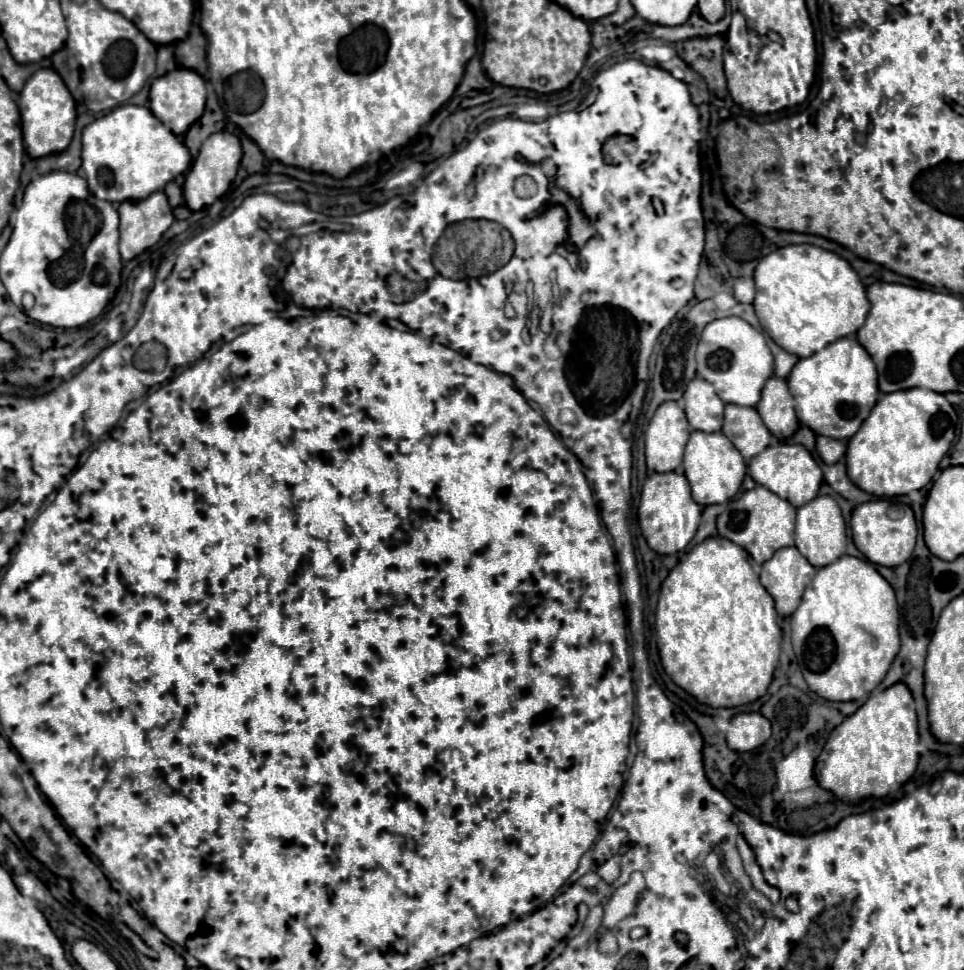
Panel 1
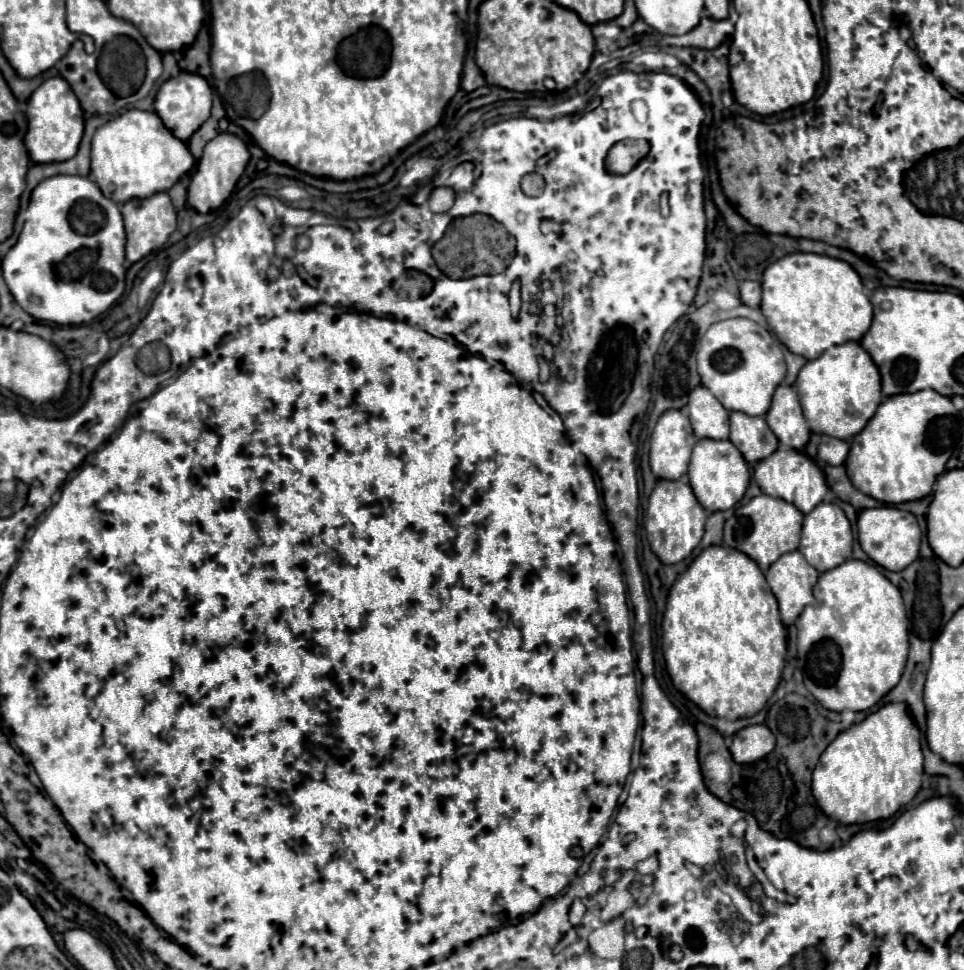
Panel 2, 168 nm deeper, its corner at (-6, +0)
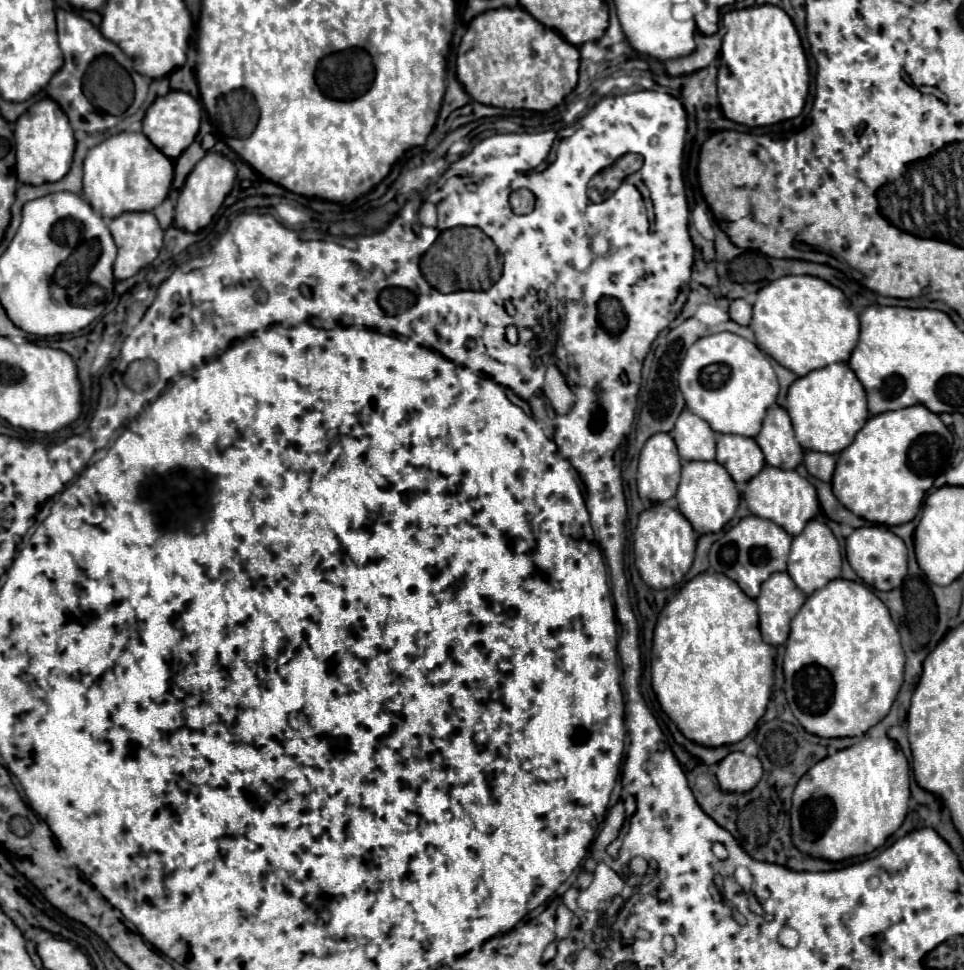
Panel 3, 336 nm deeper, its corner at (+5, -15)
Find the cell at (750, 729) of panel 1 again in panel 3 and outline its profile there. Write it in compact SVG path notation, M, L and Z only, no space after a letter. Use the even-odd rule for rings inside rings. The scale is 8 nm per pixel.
M740 751L730 753L718 763L716 779L722 791L750 791L762 777L762 765L756 757L748 757Z

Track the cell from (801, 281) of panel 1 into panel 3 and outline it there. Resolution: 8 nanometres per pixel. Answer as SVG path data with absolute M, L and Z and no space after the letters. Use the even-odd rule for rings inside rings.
M788 275L758 291L750 327L764 353L804 377L830 363L846 363L858 344L860 321L838 287L810 275Z

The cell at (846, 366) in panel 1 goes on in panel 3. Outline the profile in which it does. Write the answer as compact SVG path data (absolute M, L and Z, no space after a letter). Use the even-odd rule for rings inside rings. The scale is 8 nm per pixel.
M832 363L828 367L816 369L804 377L798 377L788 391L786 407L798 443L810 451L822 451L836 455L846 449L854 435L864 427L870 413L866 407L866 393L858 377L846 363Z

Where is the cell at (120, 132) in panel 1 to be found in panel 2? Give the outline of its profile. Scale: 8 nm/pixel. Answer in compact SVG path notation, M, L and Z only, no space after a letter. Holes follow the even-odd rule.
M127 110L99 126L91 142L91 178L113 202L145 198L167 192L185 172L195 166L187 144L177 140L155 112Z

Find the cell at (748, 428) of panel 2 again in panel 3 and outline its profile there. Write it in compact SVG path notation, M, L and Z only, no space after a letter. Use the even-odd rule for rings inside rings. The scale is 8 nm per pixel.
M718 435L716 461L730 471L730 477L736 483L750 481L764 467L764 455L758 443L740 435Z

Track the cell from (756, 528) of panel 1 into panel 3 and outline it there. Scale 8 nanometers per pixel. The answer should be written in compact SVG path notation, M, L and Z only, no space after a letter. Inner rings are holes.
M750 515L740 519L738 525L734 525L730 531L724 533L722 539L718 539L710 553L708 553L708 561L710 561L710 571L714 573L722 573L728 579L736 581L740 585L740 589L750 597L756 599L760 593L760 585L776 571L786 571L786 561L788 561L788 553L790 553L790 543L792 537L778 527L776 523Z

